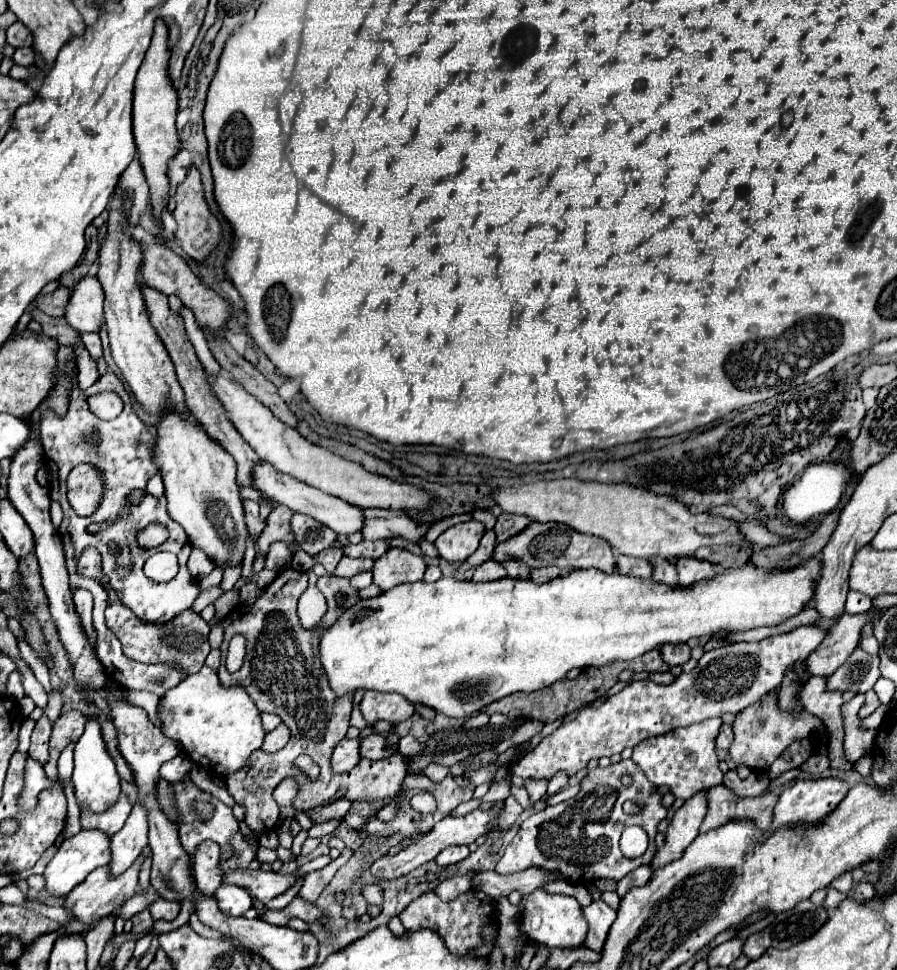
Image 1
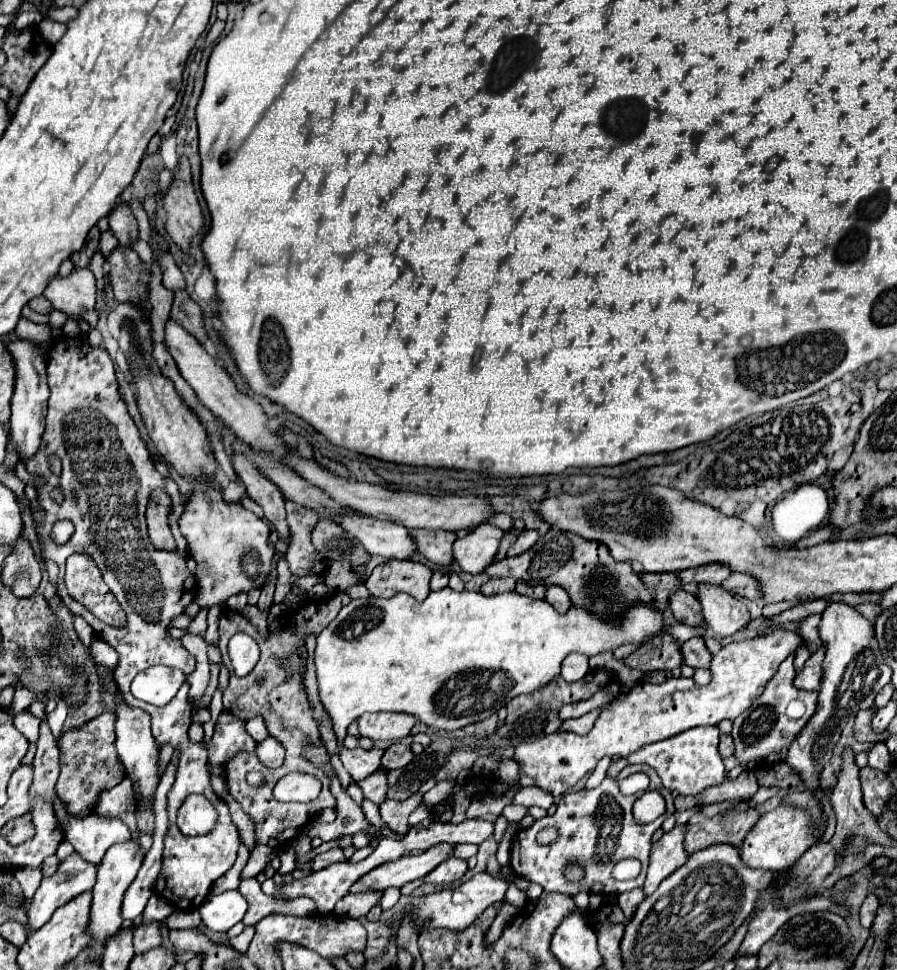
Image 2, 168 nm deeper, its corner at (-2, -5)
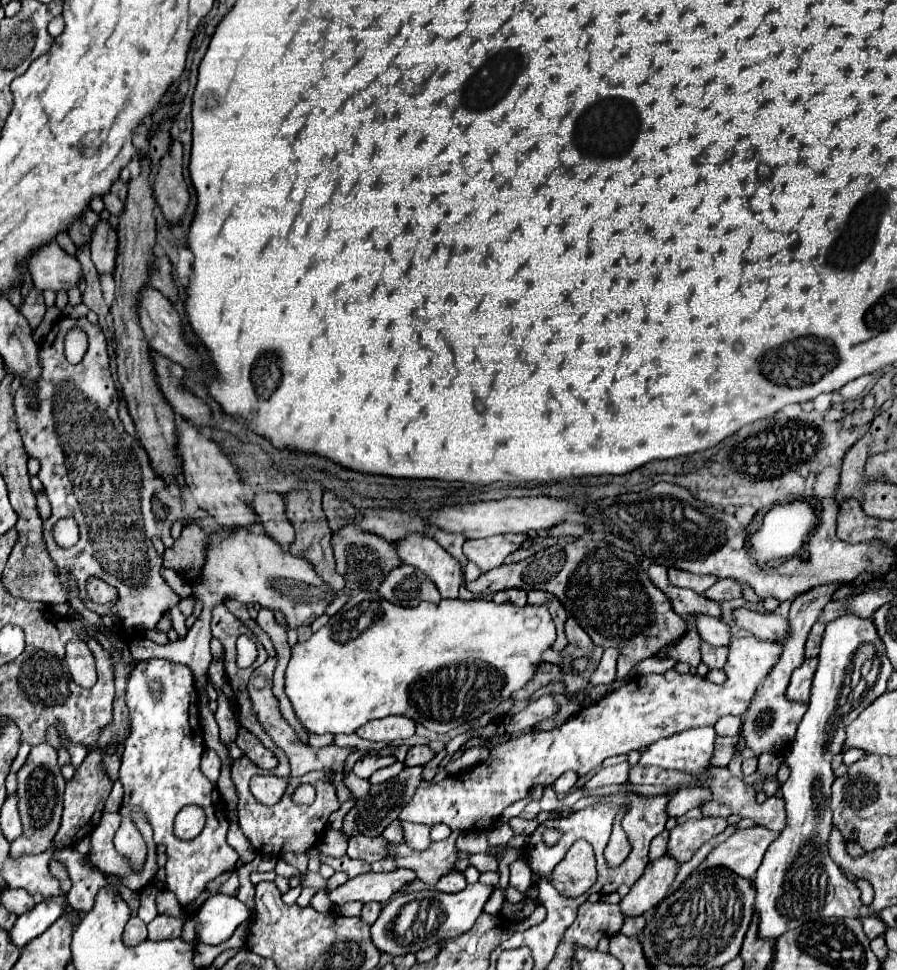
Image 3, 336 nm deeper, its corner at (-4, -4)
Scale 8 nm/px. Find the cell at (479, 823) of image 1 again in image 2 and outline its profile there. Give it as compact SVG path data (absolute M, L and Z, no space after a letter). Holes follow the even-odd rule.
M438 842L432 848L428 848L422 854L408 854L394 862L386 862L374 870L370 870L366 876L356 880L350 888L350 892L366 892L366 890L386 890L390 886L402 888L406 882L412 882L416 878L424 878L428 872L432 872L440 862L444 862L452 852L456 844Z

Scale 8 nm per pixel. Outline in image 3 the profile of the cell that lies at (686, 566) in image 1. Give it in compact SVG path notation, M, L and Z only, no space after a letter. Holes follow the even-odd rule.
M736 609L734 619L742 629L748 629L758 639L782 643L784 637L788 637L788 619L782 617L782 615Z

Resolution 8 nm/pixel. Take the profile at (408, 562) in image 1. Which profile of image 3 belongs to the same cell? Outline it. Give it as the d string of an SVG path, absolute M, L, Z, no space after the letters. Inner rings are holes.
M412 565L396 567L380 585L380 595L400 607L416 607L422 601L438 603L442 599L426 573Z

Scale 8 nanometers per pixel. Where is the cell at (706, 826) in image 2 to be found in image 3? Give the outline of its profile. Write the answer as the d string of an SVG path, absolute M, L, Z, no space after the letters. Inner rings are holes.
M690 819L670 831L666 855L674 857L678 863L690 861L690 857L706 843L710 837L722 833L726 827L724 819Z

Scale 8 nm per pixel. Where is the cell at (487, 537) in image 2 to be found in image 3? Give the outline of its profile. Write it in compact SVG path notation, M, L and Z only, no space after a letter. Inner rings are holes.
M494 535L488 539L468 539L464 543L464 555L468 561L476 563L482 571L500 567L502 561L522 547L528 535Z

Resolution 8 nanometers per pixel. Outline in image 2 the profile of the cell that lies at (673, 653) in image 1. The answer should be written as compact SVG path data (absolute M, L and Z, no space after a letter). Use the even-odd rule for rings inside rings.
M702 638L686 640L682 644L682 658L684 658L684 664L690 668L708 668L710 660L712 660Z

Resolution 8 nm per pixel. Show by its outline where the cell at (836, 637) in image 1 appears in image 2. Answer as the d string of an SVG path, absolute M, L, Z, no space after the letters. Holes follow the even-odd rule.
M822 646L816 654L812 654L812 656L806 660L802 672L800 672L800 674L796 676L796 680L794 680L794 686L796 686L796 688L800 688L800 690L814 690L814 692L818 690L820 680L822 680L824 652L826 652L826 648Z

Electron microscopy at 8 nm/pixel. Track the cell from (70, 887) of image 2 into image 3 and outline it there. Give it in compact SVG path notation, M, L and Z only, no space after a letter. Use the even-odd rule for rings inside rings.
M54 899L52 901L42 901L32 911L20 915L18 921L14 923L12 931L10 931L12 945L22 949L34 937L42 935L60 917L64 905L66 905L66 899L62 899L62 901L60 899L56 899L56 901Z

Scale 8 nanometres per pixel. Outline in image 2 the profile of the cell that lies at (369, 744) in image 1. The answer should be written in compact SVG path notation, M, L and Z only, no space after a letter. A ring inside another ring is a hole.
M392 744L384 750L384 756L382 756L382 768L386 770L394 770L394 768L404 768L410 760L414 758L412 750L408 744Z

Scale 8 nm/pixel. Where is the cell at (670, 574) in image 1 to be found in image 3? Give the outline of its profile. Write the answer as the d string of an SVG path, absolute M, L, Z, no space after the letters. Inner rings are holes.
M708 615L692 617L690 621L696 623L698 633L706 643L710 643L714 647L718 647L718 645L726 645L728 647L730 645L732 635L730 635L730 627L724 621L716 619L716 617L708 617Z

